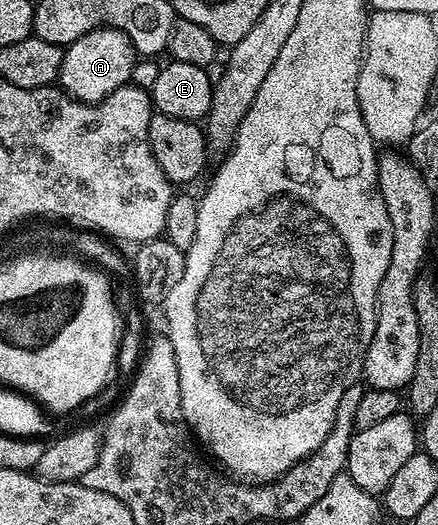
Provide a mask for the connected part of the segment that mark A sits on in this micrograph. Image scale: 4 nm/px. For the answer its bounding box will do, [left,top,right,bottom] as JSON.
[57,28,136,104]

